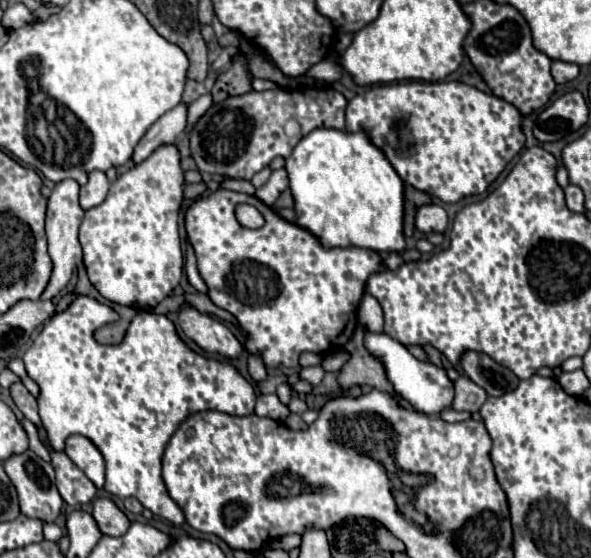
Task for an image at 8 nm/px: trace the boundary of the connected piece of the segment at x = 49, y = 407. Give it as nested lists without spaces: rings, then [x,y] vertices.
[[[77,297],[65,311],[53,315],[41,329],[41,333],[37,335],[37,339],[33,341],[33,345],[27,349],[27,353],[23,355],[23,363],[25,363],[25,369],[27,369],[27,375],[39,385],[41,393],[39,393],[39,415],[41,415],[41,421],[43,421],[43,427],[47,429],[47,435],[49,435],[49,441],[51,445],[57,449],[57,451],[63,451],[65,447],[65,439],[69,435],[83,435],[87,439],[91,439],[93,443],[97,443],[97,449],[101,451],[101,455],[105,457],[105,491],[109,491],[111,495],[119,497],[119,499],[127,499],[127,497],[135,497],[143,507],[147,507],[151,513],[175,523],[175,525],[181,525],[185,523],[185,515],[183,511],[179,509],[179,505],[169,497],[167,493],[167,487],[163,483],[163,477],[161,477],[161,457],[163,457],[163,451],[165,451],[165,445],[167,441],[171,439],[171,435],[175,433],[175,429],[193,413],[199,413],[199,411],[221,411],[221,413],[229,413],[229,415],[251,415],[253,413],[253,407],[255,407],[255,391],[253,387],[237,373],[237,369],[227,363],[227,361],[217,361],[217,359],[207,359],[203,355],[197,355],[195,351],[191,351],[177,335],[177,329],[175,325],[165,317],[165,315],[157,315],[157,313],[137,313],[129,327],[127,327],[127,333],[125,333],[125,339],[117,345],[99,345],[95,343],[93,339],[93,331],[103,327],[103,325],[109,325],[109,323],[115,323],[119,321],[119,315],[109,307],[109,305],[103,305],[91,297]]]

